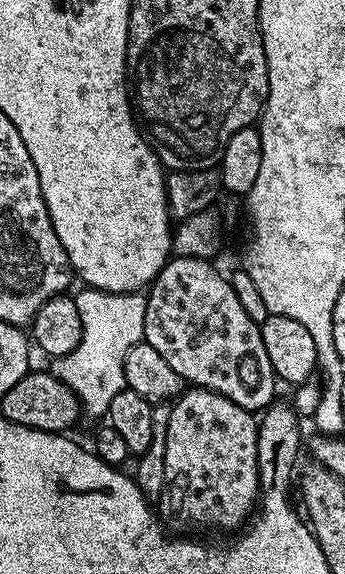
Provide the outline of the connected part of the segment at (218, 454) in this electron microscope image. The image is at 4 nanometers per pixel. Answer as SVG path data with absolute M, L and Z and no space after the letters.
M196 386L182 391L180 395L172 401L171 418L167 422L167 478L165 479L165 489L159 501L161 507L160 515L166 521L174 520L181 528L237 528L240 529L254 515L255 505L259 500L261 490L261 479L259 478L259 466L257 465L257 429L258 421L254 413L249 412L243 406L231 402L223 394L212 392L206 388Z

